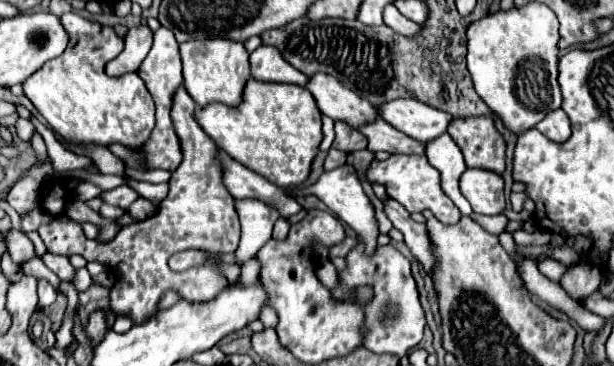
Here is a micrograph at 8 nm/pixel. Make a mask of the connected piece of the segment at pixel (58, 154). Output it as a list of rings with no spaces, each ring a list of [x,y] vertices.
[[[31,115],[31,122],[36,127],[37,131],[42,134],[46,146],[48,146],[48,156],[52,162],[52,168],[56,174],[64,174],[64,172],[72,172],[72,170],[80,170],[80,168],[88,168],[94,162],[86,156],[78,156],[68,152],[52,134],[52,130],[48,126],[44,126],[35,115]]]

